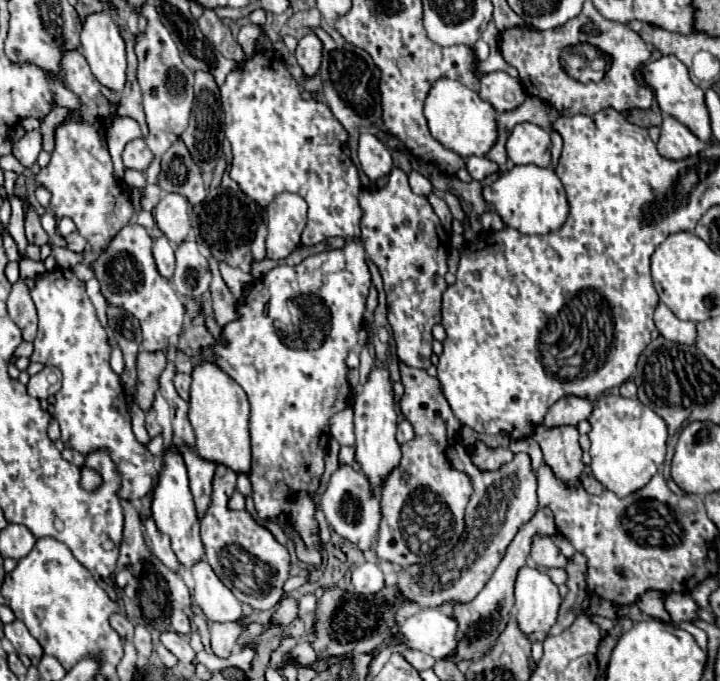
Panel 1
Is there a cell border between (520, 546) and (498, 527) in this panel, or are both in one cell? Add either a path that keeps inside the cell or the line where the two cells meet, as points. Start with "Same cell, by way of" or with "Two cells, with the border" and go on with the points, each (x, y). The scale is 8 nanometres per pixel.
Two cells, with the border (493, 575), (498, 564), (505, 557), (507, 547), (513, 541), (514, 536), (517, 536), (519, 529), (537, 514), (538, 509)

